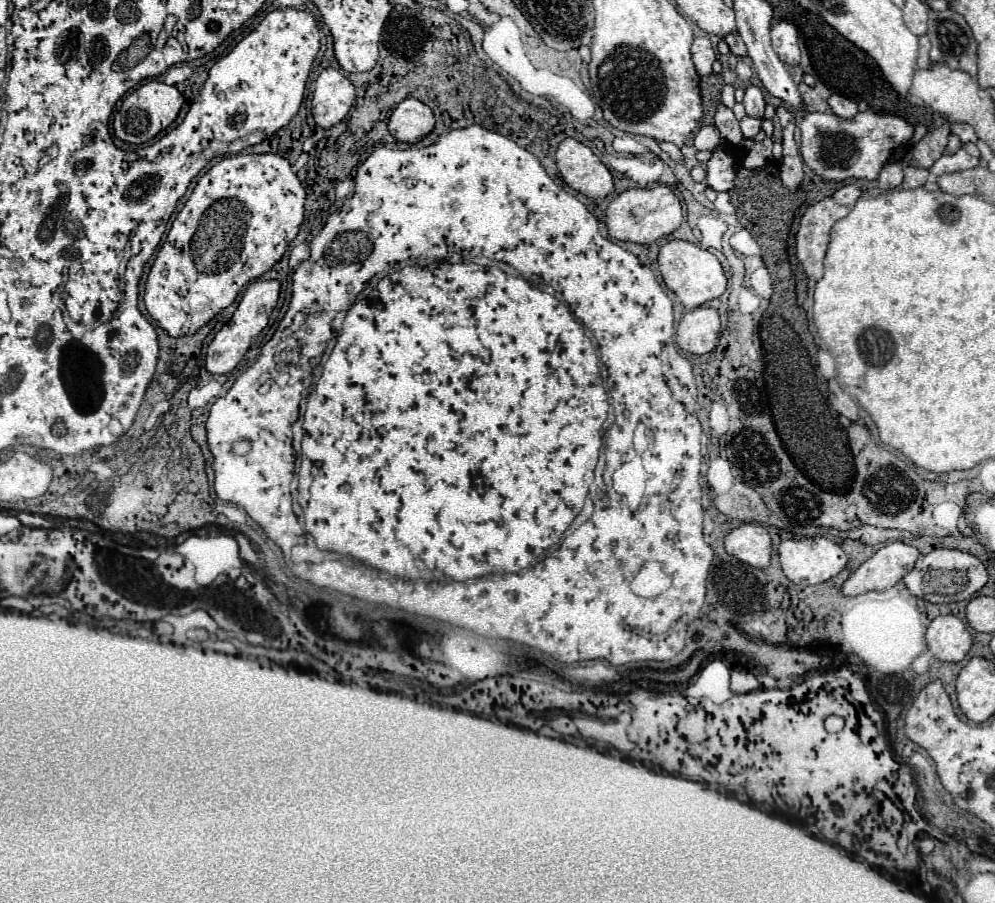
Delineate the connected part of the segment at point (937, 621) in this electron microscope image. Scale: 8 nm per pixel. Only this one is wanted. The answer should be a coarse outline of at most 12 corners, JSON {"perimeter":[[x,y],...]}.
{"perimeter":[[955,615],[927,627],[927,647],[939,661],[961,661],[971,633]]}

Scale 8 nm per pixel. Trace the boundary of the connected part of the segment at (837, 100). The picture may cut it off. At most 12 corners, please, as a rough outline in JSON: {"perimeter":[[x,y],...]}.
{"perimeter":[[833,95],[829,107],[845,119],[857,115],[857,103]]}

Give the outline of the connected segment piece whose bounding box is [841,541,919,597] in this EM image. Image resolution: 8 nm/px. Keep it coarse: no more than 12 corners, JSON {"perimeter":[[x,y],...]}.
{"perimeter":[[887,543],[843,583],[841,595],[891,589],[919,551]]}

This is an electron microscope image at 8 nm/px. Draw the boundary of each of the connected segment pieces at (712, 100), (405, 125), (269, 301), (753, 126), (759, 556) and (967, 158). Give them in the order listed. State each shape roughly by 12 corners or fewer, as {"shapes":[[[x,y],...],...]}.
{"shapes":[[[719,75],[701,77],[703,119],[709,125],[711,115],[721,103],[723,79]],[[403,99],[387,129],[397,141],[415,143],[435,125],[431,109]],[[253,281],[211,341],[209,373],[229,373],[267,325],[279,281]],[[745,117],[741,131],[745,139],[761,131],[761,119]],[[745,523],[725,537],[725,551],[765,569],[771,537],[763,525]],[[967,151],[943,153],[929,173],[943,175],[973,169],[979,159]]]}

